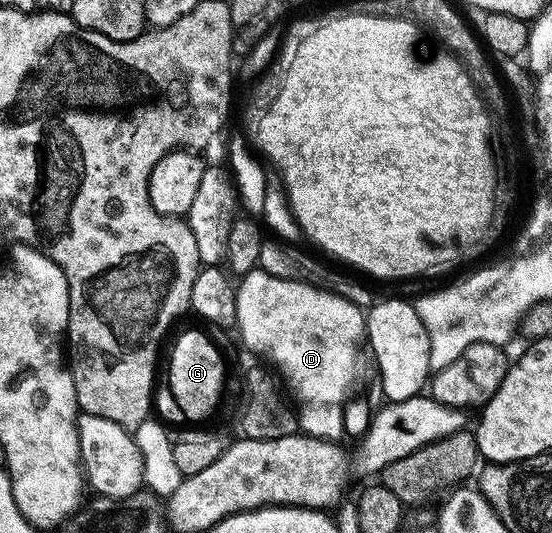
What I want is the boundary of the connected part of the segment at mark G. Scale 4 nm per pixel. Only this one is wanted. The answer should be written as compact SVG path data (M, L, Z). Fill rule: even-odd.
M185 331L169 351L169 391L190 424L200 424L217 407L225 387L225 363L217 347L201 331Z

